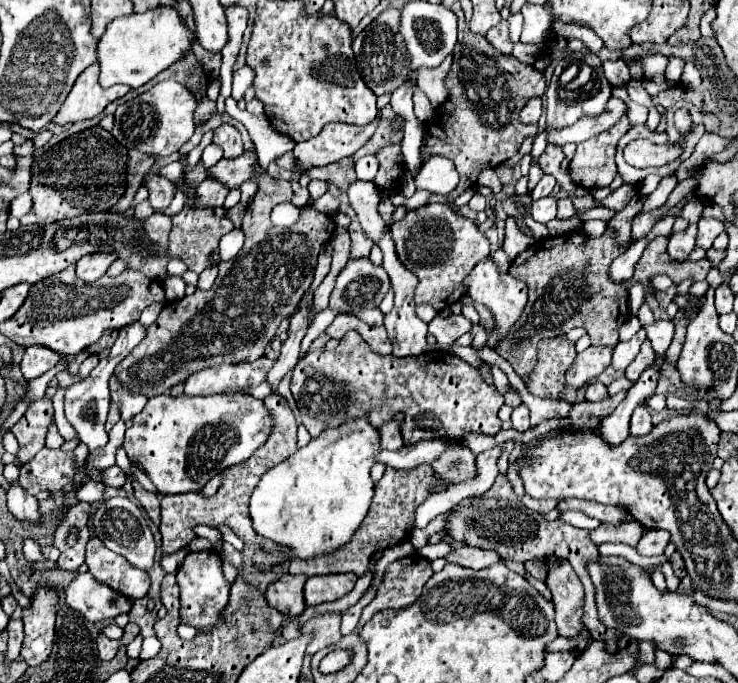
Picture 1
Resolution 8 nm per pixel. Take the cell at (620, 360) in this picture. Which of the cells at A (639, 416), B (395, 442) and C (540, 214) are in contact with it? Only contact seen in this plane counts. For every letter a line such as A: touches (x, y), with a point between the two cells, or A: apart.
A: apart
B: apart
C: apart

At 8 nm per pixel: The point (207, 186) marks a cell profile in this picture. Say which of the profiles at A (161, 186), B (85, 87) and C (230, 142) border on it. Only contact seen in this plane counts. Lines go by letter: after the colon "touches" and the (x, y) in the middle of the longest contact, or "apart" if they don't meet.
A: apart
B: apart
C: apart

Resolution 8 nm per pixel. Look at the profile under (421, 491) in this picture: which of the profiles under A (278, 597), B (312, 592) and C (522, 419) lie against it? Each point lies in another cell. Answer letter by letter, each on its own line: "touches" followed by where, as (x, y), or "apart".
A: touches (297, 573)
B: touches (334, 573)
C: apart

